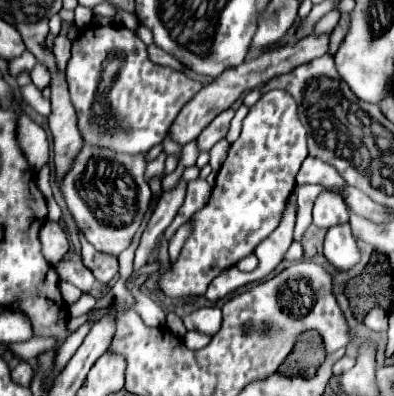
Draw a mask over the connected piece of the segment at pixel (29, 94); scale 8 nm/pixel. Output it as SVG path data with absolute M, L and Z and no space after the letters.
M28 84L20 88L20 98L30 107L36 109L40 115L50 115L50 99L43 97L42 92L37 90L34 84Z

